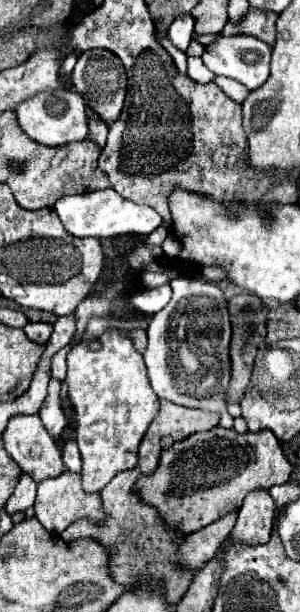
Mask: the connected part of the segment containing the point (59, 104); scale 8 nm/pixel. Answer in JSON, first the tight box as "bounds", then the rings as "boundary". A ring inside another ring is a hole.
{"bounds":[16,90,88,146],"boundary":[[[54,90],[54,92],[42,92],[36,94],[34,98],[22,102],[16,108],[18,122],[22,130],[36,142],[46,144],[46,146],[62,146],[74,140],[84,140],[88,136],[88,118],[86,118],[86,108],[84,100],[70,90]]]}

